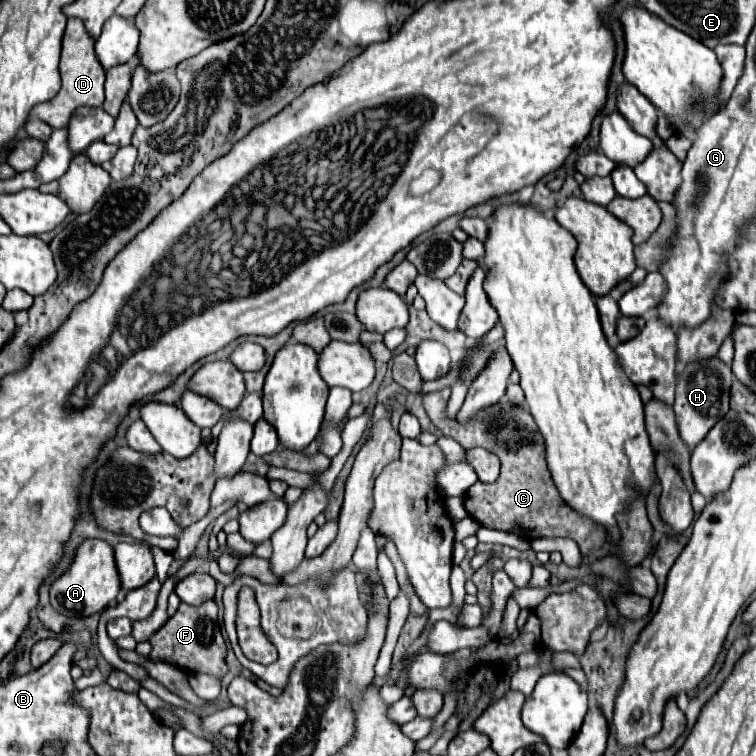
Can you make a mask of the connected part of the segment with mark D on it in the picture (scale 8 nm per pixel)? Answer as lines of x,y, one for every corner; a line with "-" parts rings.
68,19
66,31
64,31
64,41
62,41
62,57
60,57
62,87
54,99
38,103
36,107
32,107
32,113
40,121
48,123
52,129
62,129
68,125
68,119
70,119
72,111
76,111
76,107
104,103
104,69
94,55
96,55
94,41
84,31
84,25
78,19

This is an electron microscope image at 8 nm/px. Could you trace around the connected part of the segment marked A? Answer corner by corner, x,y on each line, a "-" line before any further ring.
84,539
76,551
70,567
52,581
50,603
66,617
88,617
100,613
116,601
120,591
120,577
116,575
116,563
112,559
112,547
100,539

